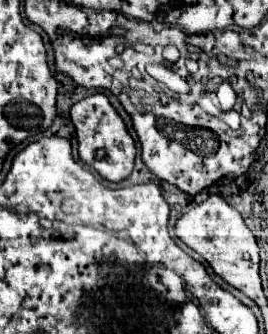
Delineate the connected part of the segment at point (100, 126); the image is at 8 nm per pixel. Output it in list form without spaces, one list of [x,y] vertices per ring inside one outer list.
[[[96,93],[92,97],[86,97],[78,103],[74,103],[70,109],[70,119],[76,127],[78,155],[86,165],[94,167],[106,181],[114,181],[114,183],[126,179],[132,173],[136,145],[128,133],[122,117],[114,111],[114,107],[110,105],[106,95]]]

